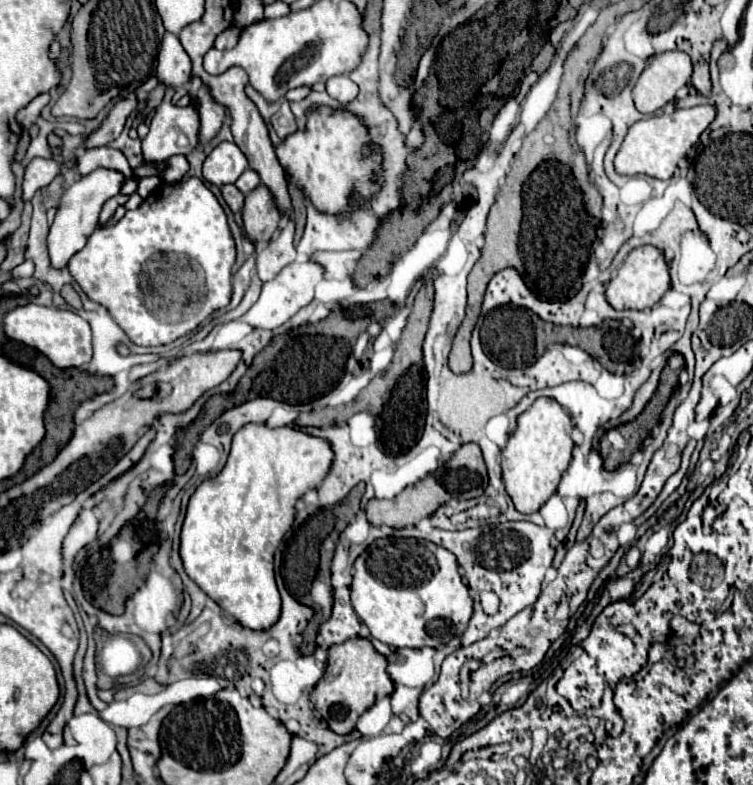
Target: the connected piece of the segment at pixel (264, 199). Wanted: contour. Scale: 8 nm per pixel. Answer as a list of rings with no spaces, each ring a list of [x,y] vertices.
[[[258,186],[246,196],[244,208],[242,208],[242,220],[244,220],[244,232],[246,236],[260,246],[262,242],[268,242],[272,232],[278,228],[280,212],[276,210],[272,196],[266,186]]]

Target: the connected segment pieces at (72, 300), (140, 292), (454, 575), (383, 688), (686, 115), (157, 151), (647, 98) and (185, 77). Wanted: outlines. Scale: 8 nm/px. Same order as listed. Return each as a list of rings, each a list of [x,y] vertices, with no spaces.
[[[66,284],[66,286],[60,290],[60,294],[62,294],[62,298],[64,298],[72,308],[76,308],[76,310],[80,310],[80,308],[82,308],[80,296],[78,296],[78,292],[76,292],[70,284]]]
[[[188,178],[186,182],[178,184],[160,184],[154,190],[154,194],[150,194],[136,210],[128,210],[126,216],[116,226],[96,228],[88,238],[84,250],[80,250],[70,260],[70,274],[92,302],[102,304],[112,314],[112,318],[118,322],[118,326],[128,334],[128,338],[134,344],[158,346],[170,344],[176,338],[198,328],[202,320],[206,320],[208,316],[230,302],[232,294],[230,270],[234,258],[236,246],[222,206],[214,198],[214,194],[204,186],[202,180]]]
[[[382,538],[372,542],[354,562],[354,580],[350,590],[352,606],[358,618],[370,628],[370,634],[376,640],[396,648],[436,648],[456,636],[462,636],[474,604],[468,588],[462,584],[454,554],[442,546],[434,546],[432,542],[422,542],[416,538]]]
[[[358,636],[328,648],[328,668],[312,690],[310,700],[330,730],[336,734],[348,734],[354,730],[360,714],[366,712],[376,702],[376,698],[390,696],[392,692],[394,684],[386,672],[386,658],[374,650],[370,640]]]
[[[710,104],[704,106],[694,106],[694,108],[684,108],[684,110],[674,110],[672,114],[662,114],[662,116],[650,116],[640,122],[636,122],[624,142],[622,148],[614,160],[616,172],[634,176],[634,174],[646,174],[654,178],[668,180],[676,168],[678,162],[686,156],[686,152],[698,142],[700,134],[708,128],[708,124],[716,118],[716,108]]]
[[[162,100],[158,110],[154,112],[154,118],[150,122],[150,132],[142,142],[142,158],[144,162],[160,162],[174,154],[190,154],[200,136],[200,112],[198,112],[198,100],[190,102],[188,106],[180,108],[176,104],[170,104],[168,100]]]
[[[673,50],[654,55],[640,74],[632,94],[638,112],[654,114],[664,104],[672,102],[676,90],[692,78],[692,62],[686,52]]]
[[[166,32],[162,40],[162,48],[158,54],[158,80],[164,86],[184,86],[192,82],[192,64],[188,54],[184,52],[178,36]]]

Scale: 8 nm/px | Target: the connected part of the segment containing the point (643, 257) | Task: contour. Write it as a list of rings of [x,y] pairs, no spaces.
[[[640,246],[626,256],[618,274],[608,282],[606,300],[616,310],[624,310],[624,308],[644,310],[648,306],[654,306],[666,294],[668,288],[670,288],[670,272],[664,252],[656,246]]]

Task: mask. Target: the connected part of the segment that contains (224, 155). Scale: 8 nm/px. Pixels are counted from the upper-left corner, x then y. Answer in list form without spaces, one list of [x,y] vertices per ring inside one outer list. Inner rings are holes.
[[[220,142],[204,162],[204,180],[214,186],[234,184],[244,170],[248,170],[248,158],[234,142]]]

